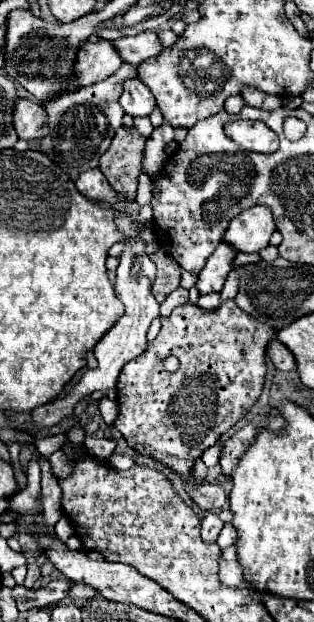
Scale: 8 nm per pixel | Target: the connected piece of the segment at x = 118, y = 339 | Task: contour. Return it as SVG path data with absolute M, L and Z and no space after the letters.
M117 195L117 201L113 205L113 209L117 209L117 217L115 217L115 225L117 229L123 233L123 237L127 237L125 241L121 241L125 245L121 257L119 257L119 267L117 267L117 283L115 283L115 293L117 297L123 301L125 305L125 313L123 317L101 337L101 341L95 345L95 355L97 355L97 369L87 369L85 375L79 379L79 383L71 389L71 393L63 399L55 399L49 401L37 409L31 411L31 421L39 427L51 427L55 423L59 423L63 417L69 417L75 409L75 405L79 401L83 401L85 397L89 397L95 391L107 391L113 389L117 385L117 377L123 369L125 363L129 363L131 359L139 357L145 351L145 333L151 325L153 319L159 317L159 303L155 301L155 297L151 295L151 283L155 279L155 263L151 261L151 257L145 253L147 243L141 239L141 227L143 223L137 219L139 217L139 203L133 201L125 201Z

